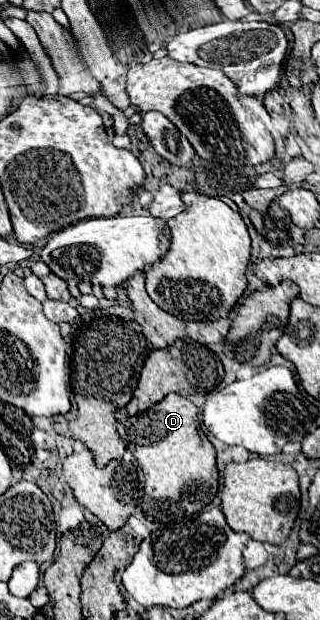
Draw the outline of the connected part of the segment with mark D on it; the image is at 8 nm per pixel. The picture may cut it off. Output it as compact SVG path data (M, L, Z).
M170 393L152 409L118 423L126 449L144 471L142 509L148 521L170 523L202 511L218 493L216 451L198 425L198 409L178 393Z

